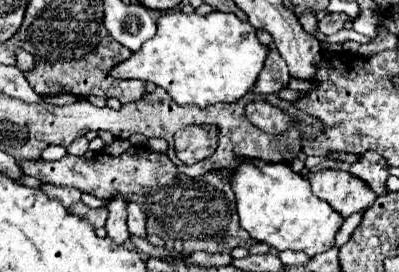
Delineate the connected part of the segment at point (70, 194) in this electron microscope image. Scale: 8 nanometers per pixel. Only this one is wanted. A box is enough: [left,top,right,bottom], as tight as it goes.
[39,184,81,210]

